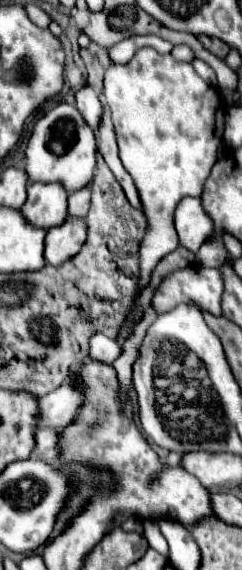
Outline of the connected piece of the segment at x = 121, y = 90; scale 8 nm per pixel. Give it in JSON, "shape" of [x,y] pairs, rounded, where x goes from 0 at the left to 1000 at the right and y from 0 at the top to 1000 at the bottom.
{"shape":[[[579,84],[529,112],[463,112],[430,133],[430,168],[463,196],[496,281],[570,330],[587,368],[612,386],[570,439],[570,512],[554,516],[545,537],[521,540],[496,572],[529,572],[529,579],[512,589],[496,579],[479,586],[479,600],[504,614],[595,554],[595,544],[562,537],[579,509],[612,502],[645,463],[736,435],[736,411],[719,404],[719,368],[736,354],[769,344],[818,347],[835,340],[868,295],[901,281],[934,179],[884,151],[810,130],[793,112],[727,109],[711,95],[669,98],[628,84]]]}

